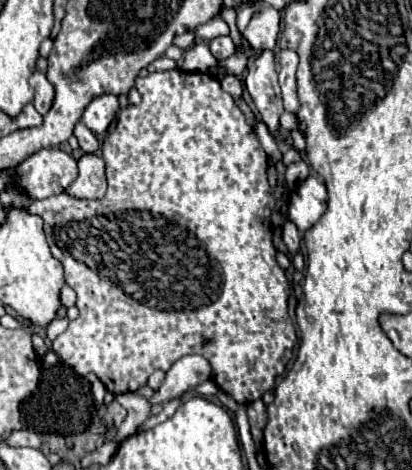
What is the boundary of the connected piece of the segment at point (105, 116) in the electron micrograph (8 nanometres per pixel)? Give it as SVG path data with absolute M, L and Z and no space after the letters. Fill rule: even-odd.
M99 95L99 97L95 97L95 99L87 105L81 121L83 121L93 133L105 135L107 129L109 129L109 125L111 125L111 121L113 121L115 115L117 115L117 111L119 111L119 101L117 101L115 95Z

